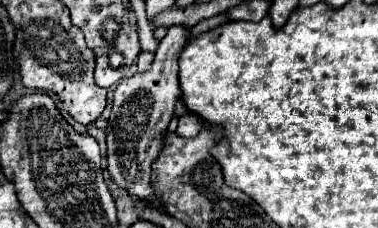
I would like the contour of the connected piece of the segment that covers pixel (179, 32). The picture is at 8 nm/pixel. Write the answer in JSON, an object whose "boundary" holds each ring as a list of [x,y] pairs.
{"boundary":[[[170,26],[168,34],[160,40],[152,68],[144,74],[134,74],[118,84],[114,92],[112,112],[108,118],[106,146],[108,146],[108,172],[112,180],[124,188],[130,196],[146,200],[158,206],[154,190],[150,188],[150,166],[158,156],[162,130],[168,128],[174,114],[174,104],[180,98],[180,80],[178,80],[178,58],[188,40],[186,26]]]}

